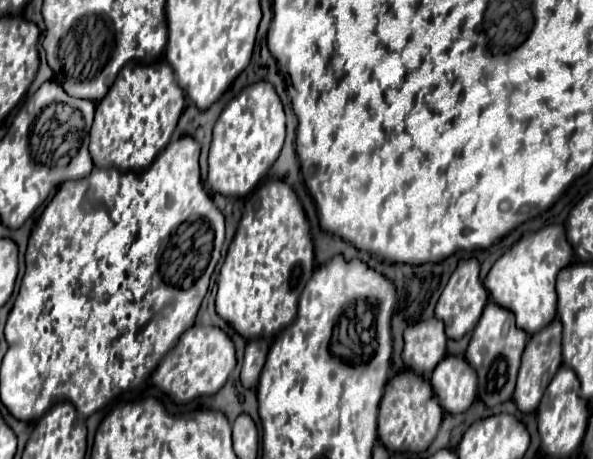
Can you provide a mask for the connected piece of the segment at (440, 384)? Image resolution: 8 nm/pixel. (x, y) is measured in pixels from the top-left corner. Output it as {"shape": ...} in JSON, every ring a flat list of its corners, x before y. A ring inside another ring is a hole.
{"shape":[[445,357,435,367,429,383,437,393,443,411,451,415,467,411,477,397,475,371,471,365,467,365,465,359,459,357]]}

